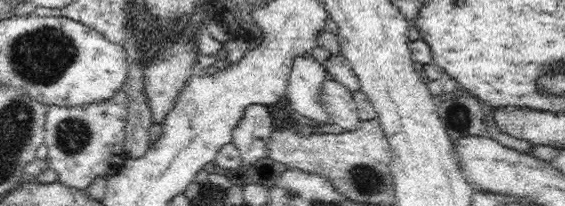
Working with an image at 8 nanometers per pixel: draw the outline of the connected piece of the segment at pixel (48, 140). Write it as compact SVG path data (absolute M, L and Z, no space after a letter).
M122 88L113 97L95 103L53 104L48 107L44 149L50 161L50 168L59 175L59 181L69 187L87 189L95 177L109 175L124 157L123 145L126 137L125 126L131 107L131 96Z

